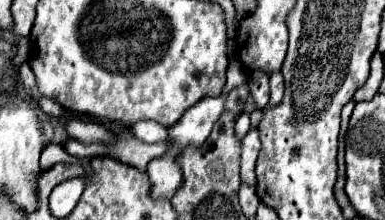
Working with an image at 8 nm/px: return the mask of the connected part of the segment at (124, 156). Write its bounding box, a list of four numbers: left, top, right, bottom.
[111,128,171,172]

